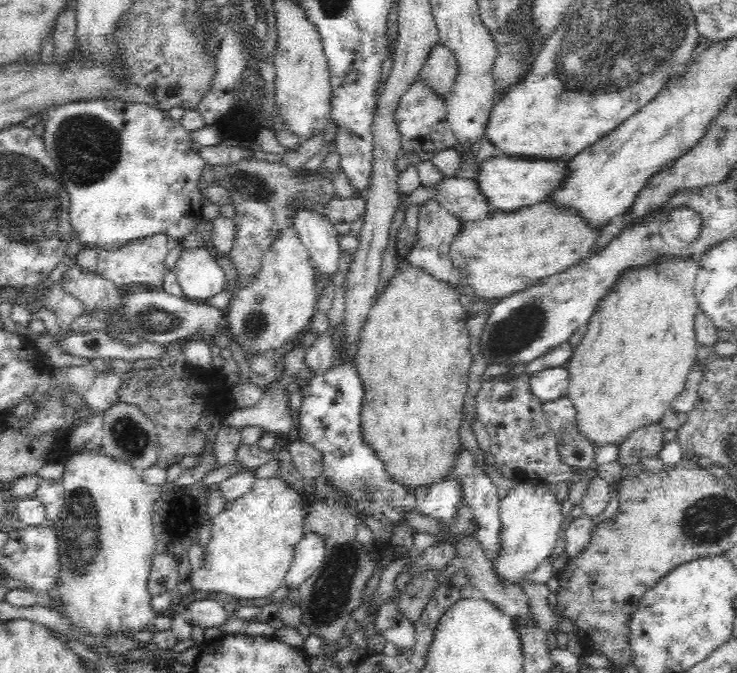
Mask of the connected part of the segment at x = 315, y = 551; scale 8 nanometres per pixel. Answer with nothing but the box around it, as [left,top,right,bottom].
[285,530,326,589]

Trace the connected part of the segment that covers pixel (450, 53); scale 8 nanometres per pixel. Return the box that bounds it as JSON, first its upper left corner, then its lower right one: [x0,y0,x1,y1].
[414,41,462,103]

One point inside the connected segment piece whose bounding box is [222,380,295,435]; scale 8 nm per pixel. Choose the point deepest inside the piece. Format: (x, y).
(272, 414)

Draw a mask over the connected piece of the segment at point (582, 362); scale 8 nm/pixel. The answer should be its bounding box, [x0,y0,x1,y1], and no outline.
[567,254,699,447]

